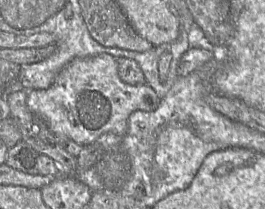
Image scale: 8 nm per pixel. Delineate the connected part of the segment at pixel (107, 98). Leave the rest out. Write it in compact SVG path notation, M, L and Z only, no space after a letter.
M107 53L75 58L57 74L49 88L27 92L29 109L47 124L54 135L66 136L82 146L96 141L104 133L126 134L131 113L153 111L160 101L149 85L124 82L118 74L118 59Z

